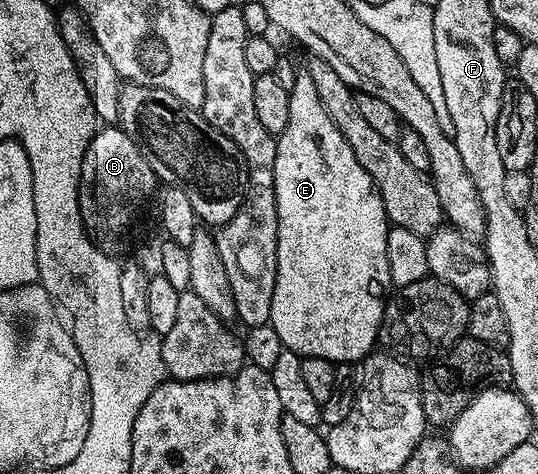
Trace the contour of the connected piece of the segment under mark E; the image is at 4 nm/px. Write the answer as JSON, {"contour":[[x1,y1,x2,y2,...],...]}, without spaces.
{"contour":[[306,72,297,73,294,88,288,91,290,96,290,117,286,128,276,140,276,155,274,156,274,192,278,204,278,268,276,269,276,283,274,284,274,300,272,301,272,321,270,325,282,340,285,350,293,350,301,358,318,356,322,360,330,360,337,364,350,362,363,363,369,354,373,353,380,337,380,321,384,315,384,303,390,294,392,281,390,268,386,264,386,236,390,223,376,185,370,180,366,168,358,164,358,156,346,144,342,132,330,120,326,108,322,108,322,100,318,100,318,91,314,89,314,80]]}

